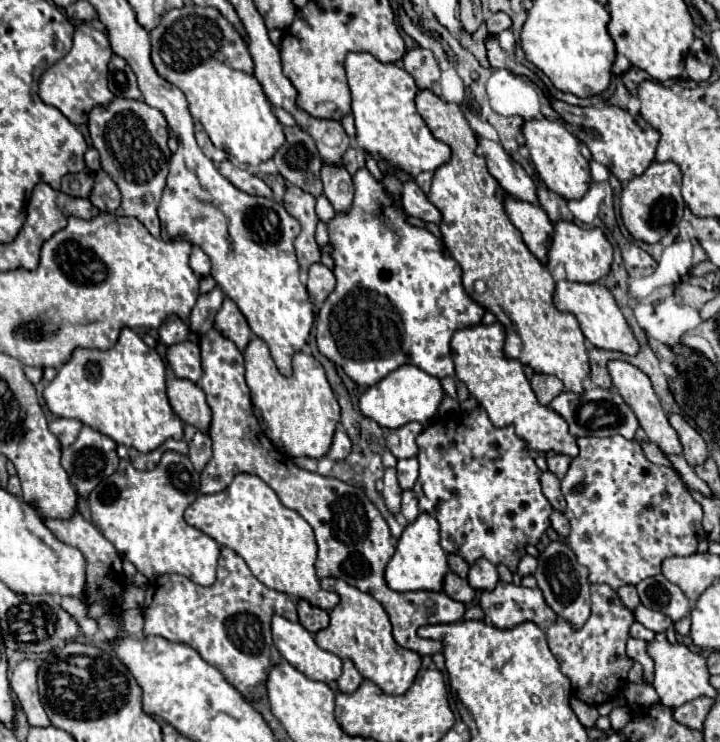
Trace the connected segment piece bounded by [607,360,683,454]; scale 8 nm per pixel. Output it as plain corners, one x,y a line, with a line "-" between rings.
611,360
611,362
607,364
607,368
609,368
609,374
611,374
611,378
613,378
613,386
615,386
617,392
623,396
623,400
633,408
633,412
635,412
635,416
639,418
639,424
641,424
641,428
647,432
649,440
655,442
665,454
681,454
681,452
683,452
681,440
679,440
677,432
673,430
673,426
671,426
669,420
667,420
667,414
665,414
663,408
661,408
661,402
659,402
659,398
657,398
653,386
651,386
649,376
645,376
639,368
635,368
635,366
629,364
629,362
623,362
623,360

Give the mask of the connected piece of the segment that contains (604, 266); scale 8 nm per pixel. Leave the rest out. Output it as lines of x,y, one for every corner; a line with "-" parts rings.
565,220
555,224
555,232
549,248
549,262
547,262
549,270
553,270
557,264
563,264
567,278
571,282
595,284
611,272
611,262
613,262
613,246
601,228
585,228

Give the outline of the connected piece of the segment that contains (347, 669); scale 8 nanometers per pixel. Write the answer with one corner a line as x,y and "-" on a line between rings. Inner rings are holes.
343,660
343,674
341,674
341,678
337,680
339,692
351,694
351,692
355,692
355,690
359,688
361,682
363,682
363,678
361,678
361,674
357,672
357,668
353,666
353,662
351,662
351,660

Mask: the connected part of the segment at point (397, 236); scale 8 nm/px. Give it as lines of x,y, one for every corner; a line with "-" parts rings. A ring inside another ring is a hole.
361,168
353,176
353,186
355,198
349,212
337,212
327,222
337,286
317,314
319,352
341,366
359,386
373,386
403,364
413,364
435,378
455,376
449,346
451,336
461,328
477,326
485,308
463,290
461,266
453,258
443,256
441,240
429,230
415,228
407,222
401,204
401,180
397,176
385,174
383,180
375,180
367,168

